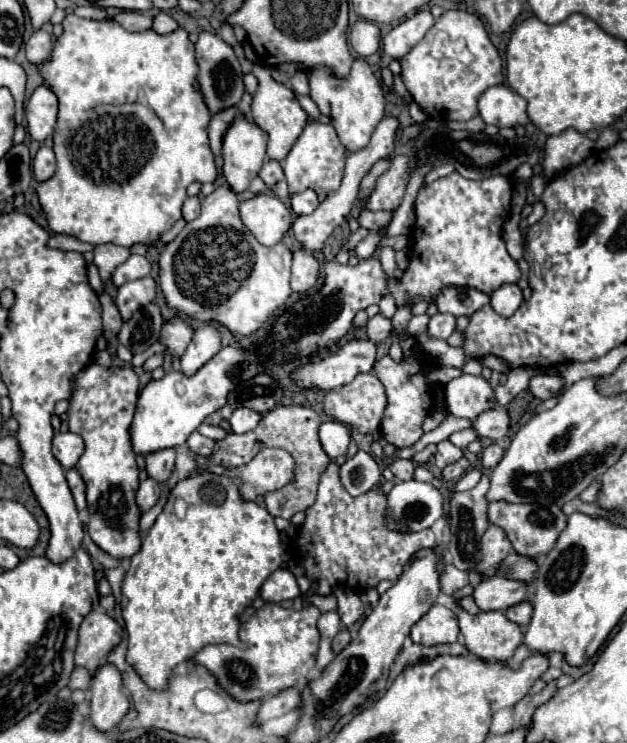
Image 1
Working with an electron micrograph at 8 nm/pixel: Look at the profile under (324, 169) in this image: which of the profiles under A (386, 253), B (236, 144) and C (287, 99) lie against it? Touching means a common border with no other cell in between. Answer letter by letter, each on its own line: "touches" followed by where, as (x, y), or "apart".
A: apart
B: apart
C: touches (295, 142)

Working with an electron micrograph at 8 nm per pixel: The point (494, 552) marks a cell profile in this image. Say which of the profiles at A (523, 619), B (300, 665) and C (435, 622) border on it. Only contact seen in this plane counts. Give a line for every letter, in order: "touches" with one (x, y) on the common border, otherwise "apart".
A: apart
B: apart
C: apart

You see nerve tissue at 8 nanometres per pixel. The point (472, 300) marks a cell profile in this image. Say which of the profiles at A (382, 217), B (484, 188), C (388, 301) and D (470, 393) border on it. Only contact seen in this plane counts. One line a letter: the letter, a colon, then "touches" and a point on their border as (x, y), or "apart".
A: apart
B: touches (461, 286)
C: apart
D: apart

